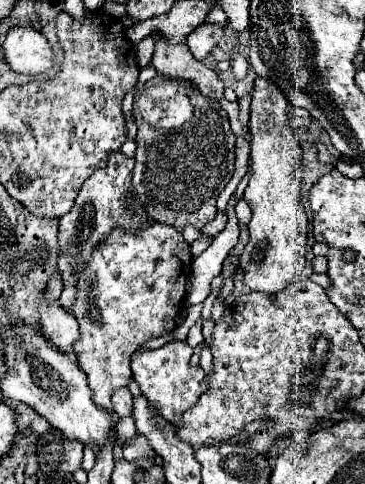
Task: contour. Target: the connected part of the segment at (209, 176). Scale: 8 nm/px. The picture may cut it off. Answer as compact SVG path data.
M187 86L187 96L195 110L185 126L177 130L157 130L149 126L149 122L137 122L133 186L149 218L173 224L177 230L185 224L201 230L215 218L217 196L233 176L235 134L219 102L205 98L193 86Z

